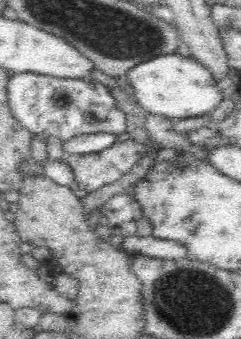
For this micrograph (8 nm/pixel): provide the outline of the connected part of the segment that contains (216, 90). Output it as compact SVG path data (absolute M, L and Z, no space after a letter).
M179 54L157 56L149 62L139 64L125 75L133 88L138 104L148 113L165 116L169 120L207 118L223 100L221 80L217 79L205 65L192 57Z

